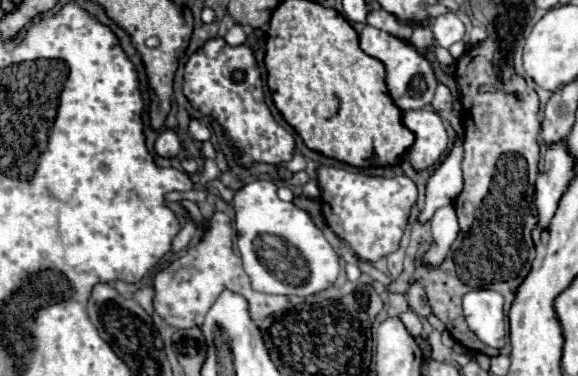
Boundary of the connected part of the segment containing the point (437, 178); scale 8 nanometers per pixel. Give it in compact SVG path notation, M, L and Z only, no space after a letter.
M454 136L450 154L430 174L426 182L426 206L418 216L420 224L426 224L440 206L452 204L454 196L458 196L458 192L462 190L462 170L460 170L462 158L464 158L464 140L460 136Z

